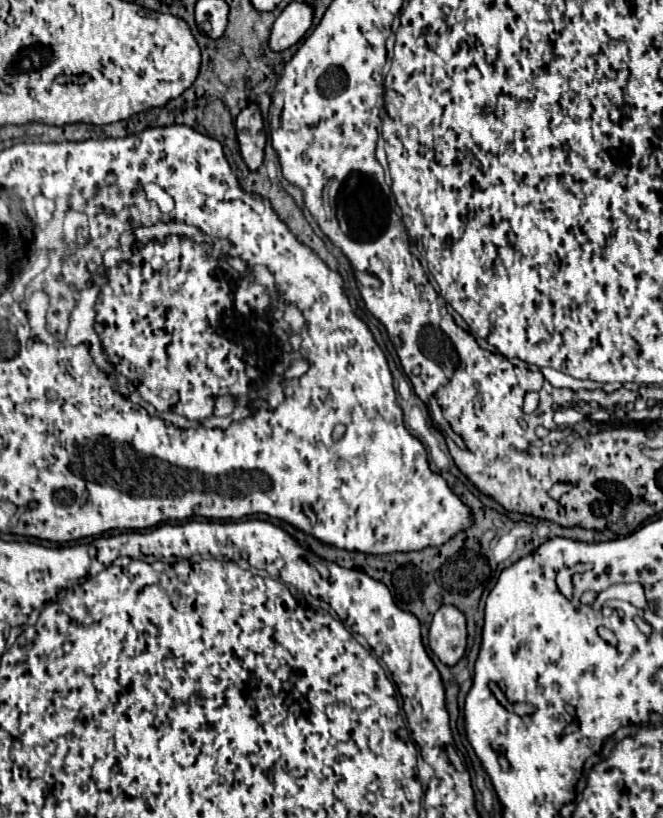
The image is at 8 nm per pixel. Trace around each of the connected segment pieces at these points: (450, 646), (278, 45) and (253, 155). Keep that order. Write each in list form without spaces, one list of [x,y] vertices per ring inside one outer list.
[[[441,606],[429,628],[429,646],[437,658],[453,666],[457,664],[467,648],[467,620],[455,606]]]
[[[291,2],[273,24],[269,48],[273,52],[283,52],[291,48],[293,44],[297,44],[309,30],[311,18],[313,18],[311,6],[301,4],[301,2]]]
[[[249,104],[235,120],[237,124],[237,140],[241,146],[241,156],[249,170],[259,170],[263,164],[263,148],[267,142],[267,134],[263,130],[263,118],[255,104]]]

